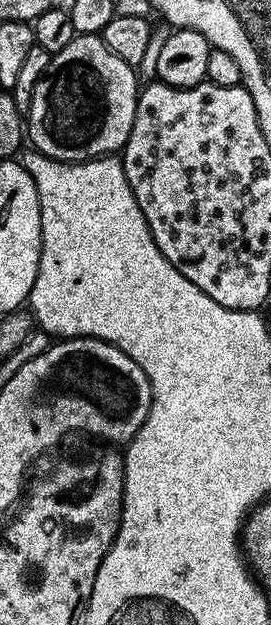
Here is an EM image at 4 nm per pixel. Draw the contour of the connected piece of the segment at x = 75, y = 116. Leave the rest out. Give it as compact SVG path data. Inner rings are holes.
M98 33L76 34L73 40L69 40L69 44L65 44L65 48L61 48L61 52L51 55L51 63L47 65L47 71L44 72L43 79L33 88L31 106L25 112L26 137L34 149L41 151L45 156L56 158L62 162L88 162L90 158L114 155L116 152L122 151L123 145L129 140L129 132L133 132L133 120L137 112L140 89L141 82L137 77L136 67L131 66L125 60L121 60L121 56L117 56L117 52L113 52L103 43L103 39Z

